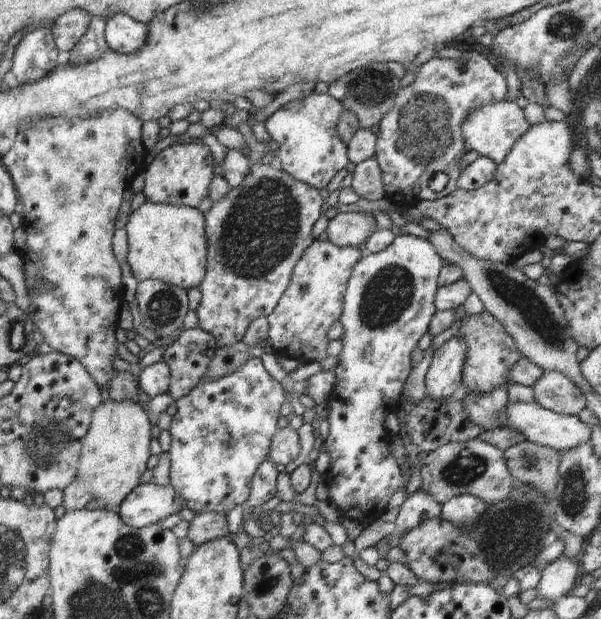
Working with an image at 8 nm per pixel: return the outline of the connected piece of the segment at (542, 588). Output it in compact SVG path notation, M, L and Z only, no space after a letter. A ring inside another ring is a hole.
M562 555L552 561L542 571L542 579L537 585L537 597L553 602L564 598L571 589L577 586L578 568L575 557Z

